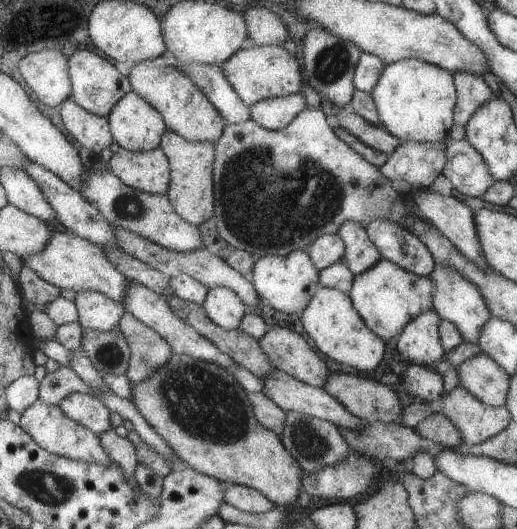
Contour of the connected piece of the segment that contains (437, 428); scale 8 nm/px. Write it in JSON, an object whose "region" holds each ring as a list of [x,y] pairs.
{"region":[[[433,413],[431,417],[423,419],[413,427],[413,431],[423,437],[440,445],[444,448],[456,448],[462,444],[459,431],[453,427],[450,419],[447,419],[442,413]]]}

